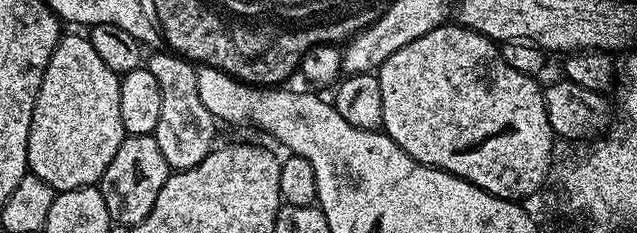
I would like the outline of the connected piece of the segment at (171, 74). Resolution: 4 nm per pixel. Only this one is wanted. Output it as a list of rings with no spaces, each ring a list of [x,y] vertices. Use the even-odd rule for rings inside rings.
[[[171,50],[163,51],[154,53],[146,60],[150,74],[158,78],[158,90],[162,90],[162,114],[158,114],[154,135],[158,150],[162,150],[162,158],[166,158],[169,169],[181,172],[198,166],[198,162],[210,155],[217,143],[218,121],[210,114],[210,110],[206,110],[206,106],[202,106],[202,98],[198,98],[197,65]]]

